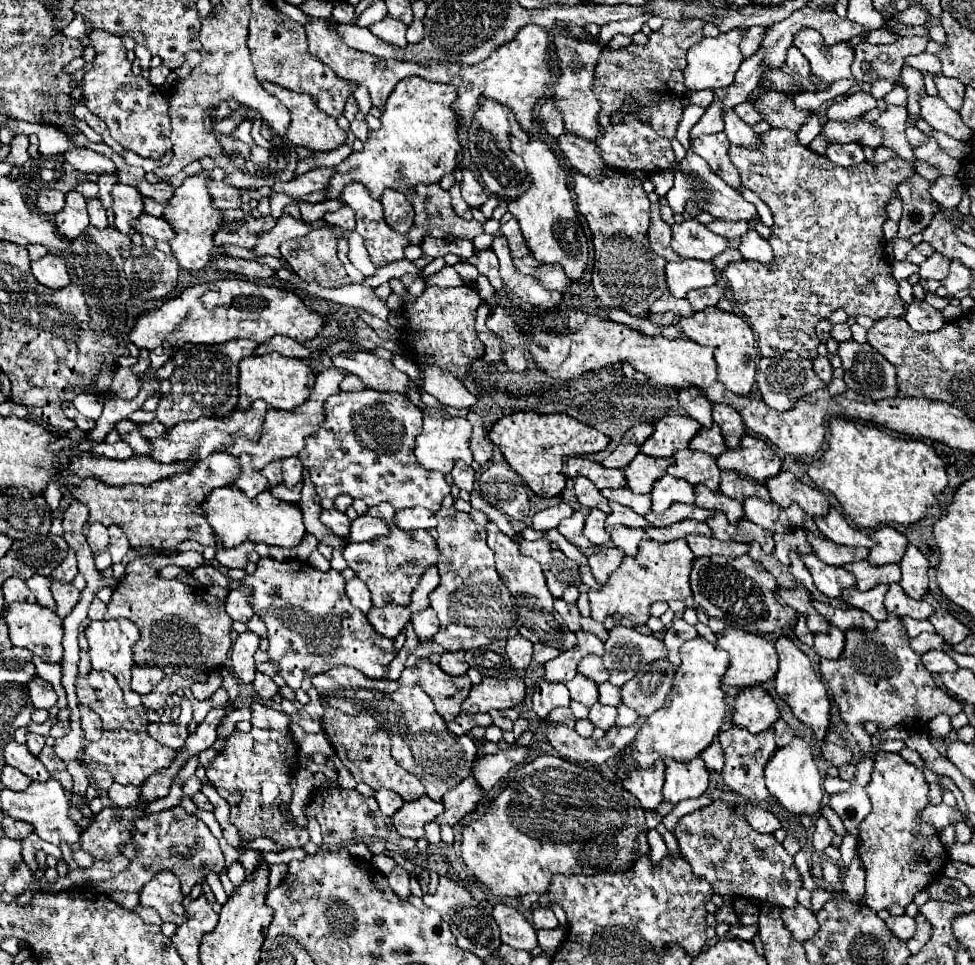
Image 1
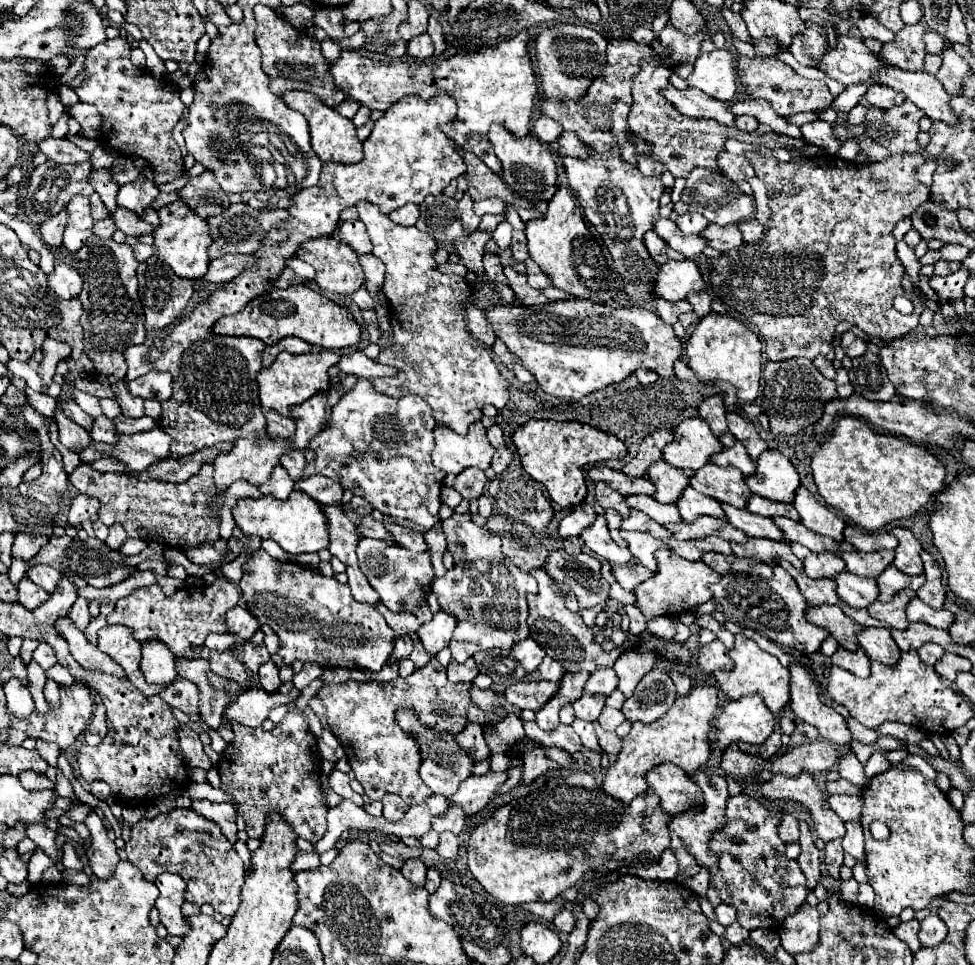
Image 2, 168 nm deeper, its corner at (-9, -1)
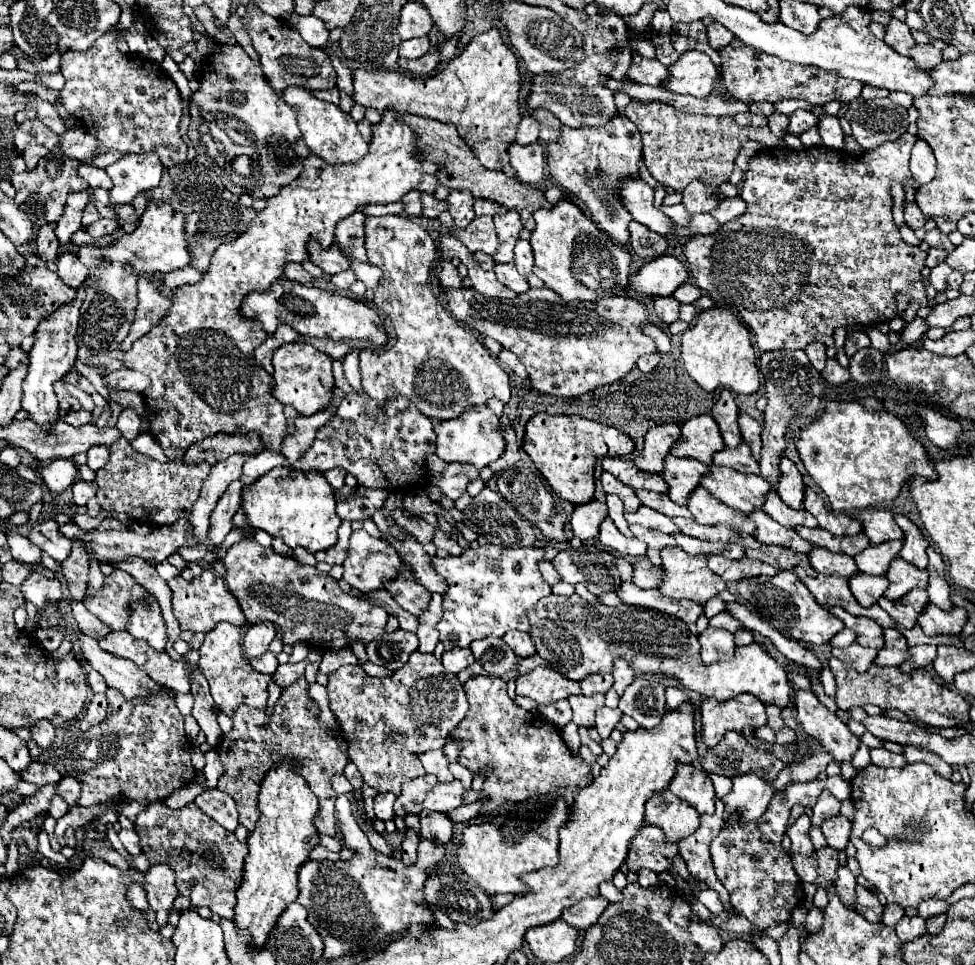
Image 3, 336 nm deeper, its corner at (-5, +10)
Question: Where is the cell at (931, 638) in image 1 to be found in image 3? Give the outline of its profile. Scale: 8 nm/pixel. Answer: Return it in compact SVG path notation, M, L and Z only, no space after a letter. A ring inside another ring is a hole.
M914 646L914 648L910 648L910 656L912 658L902 664L902 670L904 672L932 664L932 660L936 658L936 646Z

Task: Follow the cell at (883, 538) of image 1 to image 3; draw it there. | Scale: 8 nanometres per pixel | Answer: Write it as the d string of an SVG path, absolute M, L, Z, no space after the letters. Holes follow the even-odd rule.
M898 514L898 516L894 516L894 520L904 532L904 546L900 550L900 556L918 568L926 568L926 564L928 564L928 556L926 556L928 542L926 542L926 538L918 530L918 526L914 522L910 522L906 516Z

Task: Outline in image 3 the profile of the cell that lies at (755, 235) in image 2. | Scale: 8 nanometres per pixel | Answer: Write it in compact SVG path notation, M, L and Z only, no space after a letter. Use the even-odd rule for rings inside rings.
M734 196L734 198L726 198L726 202L722 202L716 210L712 210L712 216L718 218L720 224L726 224L734 218L738 218L740 214L744 214L746 210L746 204L740 196Z

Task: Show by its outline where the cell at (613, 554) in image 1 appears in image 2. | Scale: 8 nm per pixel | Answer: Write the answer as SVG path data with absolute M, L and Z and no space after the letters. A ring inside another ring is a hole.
M640 563L612 565L612 573L614 573L616 581L618 581L626 591L634 591L636 585L640 585L642 581L646 581L648 577L654 575L650 569L646 569L646 567L640 565Z

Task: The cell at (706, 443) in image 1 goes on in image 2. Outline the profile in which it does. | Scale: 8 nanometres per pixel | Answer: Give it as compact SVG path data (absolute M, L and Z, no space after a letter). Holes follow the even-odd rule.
M736 441L732 449L724 449L722 453L716 453L712 457L712 463L718 467L728 467L728 465L738 467L744 473L744 477L750 477L752 473L756 473L756 463L748 457L748 453L740 441Z

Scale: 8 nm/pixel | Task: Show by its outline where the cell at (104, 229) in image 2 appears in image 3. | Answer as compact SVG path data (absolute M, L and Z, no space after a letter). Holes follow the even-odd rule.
M100 218L100 220L96 220L94 224L90 224L90 226L86 228L86 232L88 232L92 238L100 238L100 236L112 234L116 228L118 228L118 222L116 222L116 220Z

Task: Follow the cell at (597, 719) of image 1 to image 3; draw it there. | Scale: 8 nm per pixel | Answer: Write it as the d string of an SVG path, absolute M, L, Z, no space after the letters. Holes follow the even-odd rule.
M602 706L596 710L596 730L602 738L608 738L610 732L616 728L616 724L620 722L622 718L622 712L618 708L608 708L608 706Z

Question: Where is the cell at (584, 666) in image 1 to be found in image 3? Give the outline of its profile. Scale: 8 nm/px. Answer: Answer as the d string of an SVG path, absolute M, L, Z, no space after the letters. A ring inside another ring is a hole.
M592 674L592 676L586 676L580 682L580 688L582 688L584 696L592 696L594 692L606 694L612 688L612 676L610 674Z

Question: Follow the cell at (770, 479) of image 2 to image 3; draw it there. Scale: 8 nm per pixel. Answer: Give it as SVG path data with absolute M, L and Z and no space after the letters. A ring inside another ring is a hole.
M786 456L780 458L780 476L778 476L778 484L774 486L774 492L784 500L784 504L788 504L790 508L802 510L802 498L804 498L804 482L802 476L798 472L798 468L794 466L792 460L788 460Z

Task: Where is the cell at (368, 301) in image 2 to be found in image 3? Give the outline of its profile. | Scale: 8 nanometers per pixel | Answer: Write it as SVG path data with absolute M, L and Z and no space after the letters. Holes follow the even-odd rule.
M344 270L344 272L340 272L340 274L330 276L330 280L332 280L334 286L338 286L338 288L342 288L342 290L350 290L352 284L356 282L356 274L354 274L352 270Z

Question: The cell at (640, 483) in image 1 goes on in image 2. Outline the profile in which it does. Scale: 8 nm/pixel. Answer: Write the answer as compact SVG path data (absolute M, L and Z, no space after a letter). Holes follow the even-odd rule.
M660 459L648 469L648 479L656 485L654 499L658 503L676 503L676 497L680 497L680 493L688 487L692 473L692 469L676 469Z

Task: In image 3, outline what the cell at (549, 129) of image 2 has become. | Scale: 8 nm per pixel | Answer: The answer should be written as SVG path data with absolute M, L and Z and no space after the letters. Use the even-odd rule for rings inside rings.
M524 114L520 122L520 130L516 134L516 142L532 144L538 140L538 132L540 132L540 122L532 114Z

